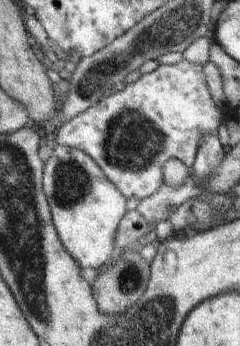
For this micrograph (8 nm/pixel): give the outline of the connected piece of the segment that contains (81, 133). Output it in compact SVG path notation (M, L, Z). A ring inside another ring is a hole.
M185 57L176 64L159 64L155 71L142 74L136 82L127 84L123 91L111 91L81 115L56 126L51 134L53 144L80 149L89 154L126 198L139 201L152 196L164 184L164 164L175 158L190 168L199 155L204 137L215 133L221 125L221 111L215 107L205 85L203 66L201 63L192 63Z

